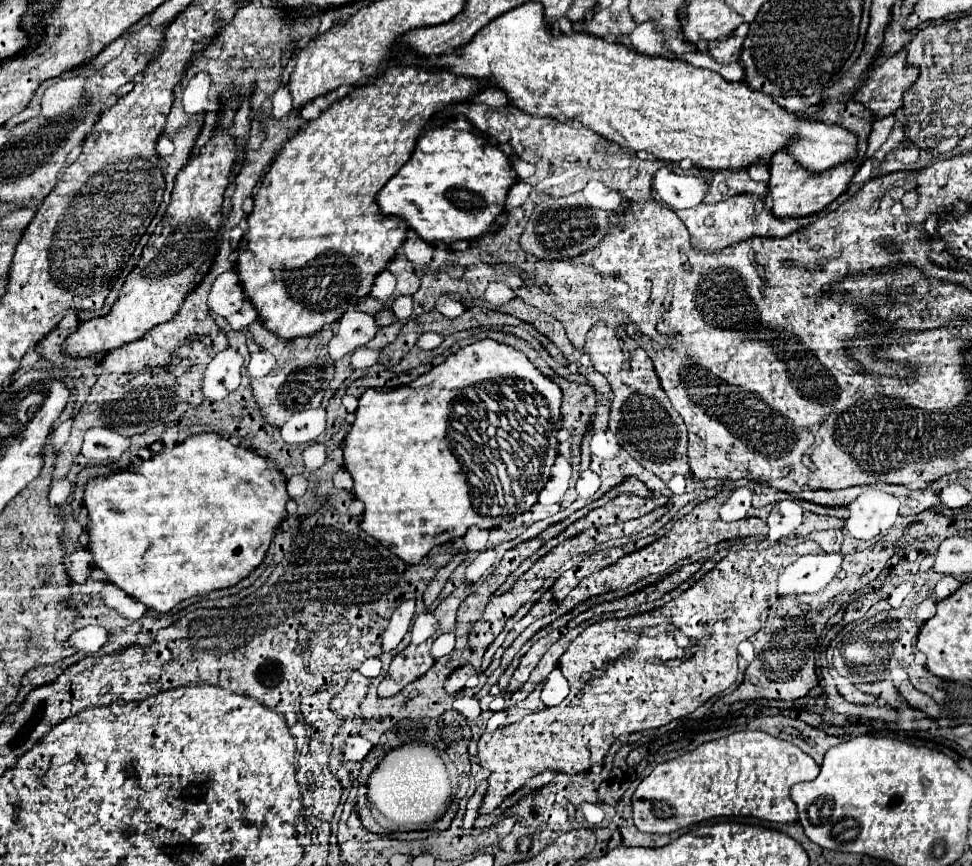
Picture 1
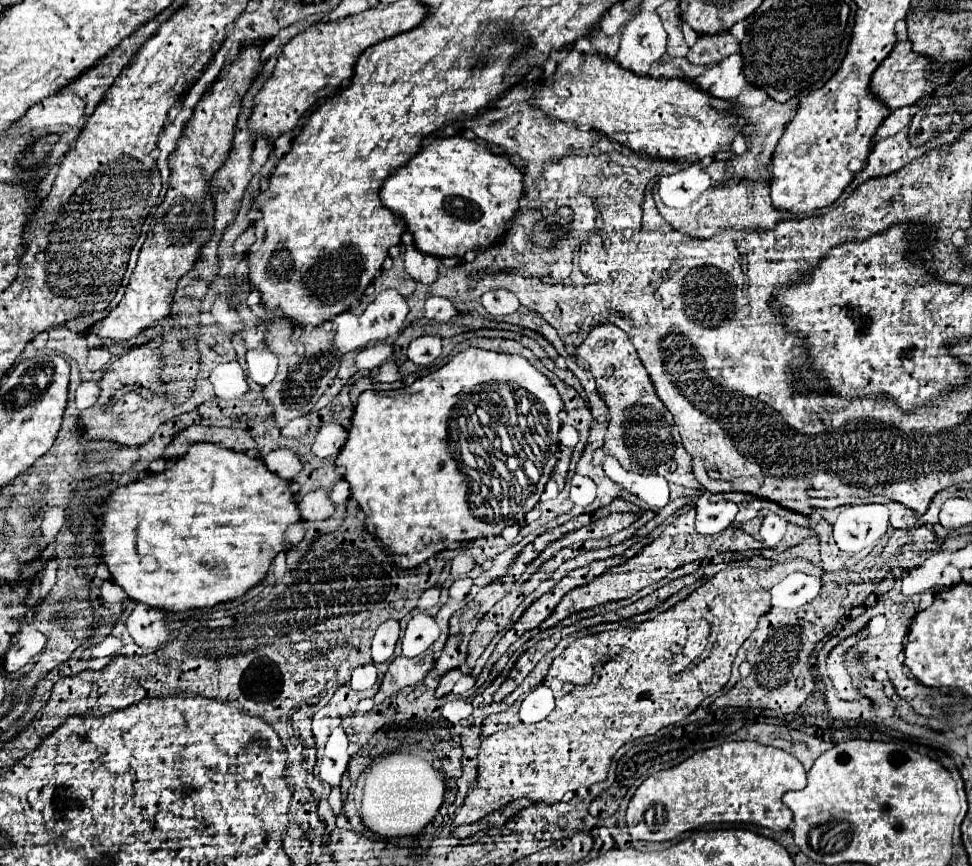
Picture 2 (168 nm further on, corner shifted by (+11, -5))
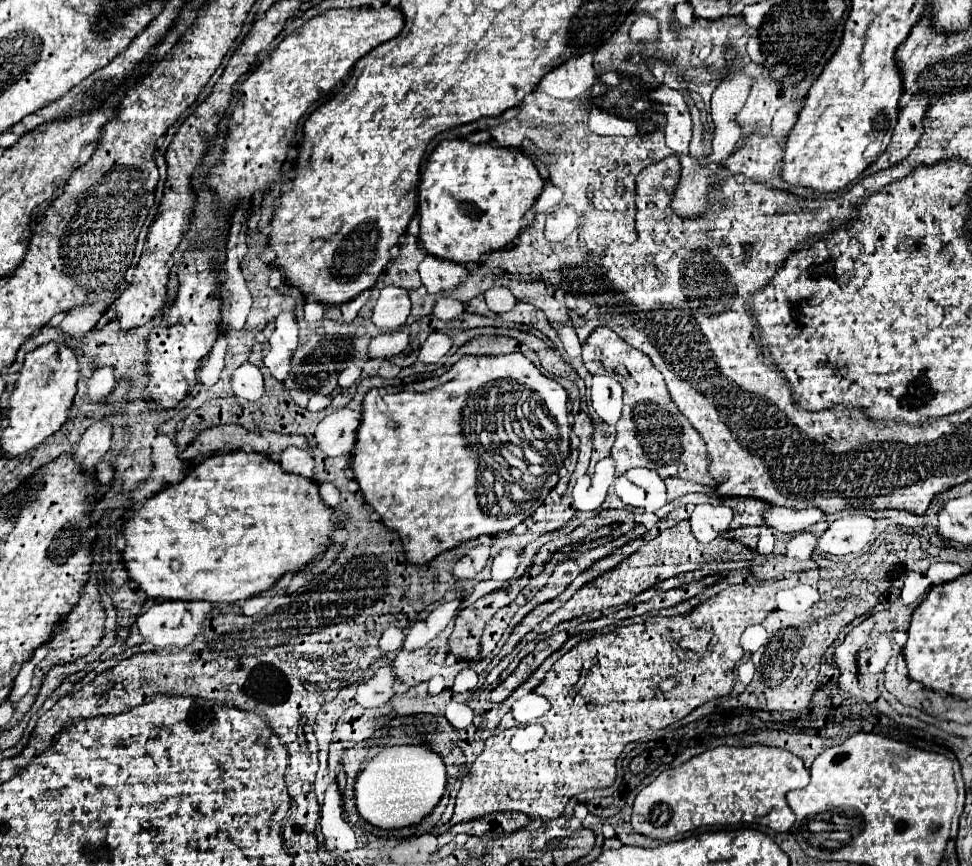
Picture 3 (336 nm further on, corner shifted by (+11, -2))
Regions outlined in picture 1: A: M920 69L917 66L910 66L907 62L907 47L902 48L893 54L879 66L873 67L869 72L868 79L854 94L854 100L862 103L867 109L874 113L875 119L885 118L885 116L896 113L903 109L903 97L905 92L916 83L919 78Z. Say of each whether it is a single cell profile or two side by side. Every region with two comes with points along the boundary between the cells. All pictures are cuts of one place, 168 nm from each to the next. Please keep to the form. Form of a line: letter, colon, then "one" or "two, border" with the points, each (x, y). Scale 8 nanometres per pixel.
A: one

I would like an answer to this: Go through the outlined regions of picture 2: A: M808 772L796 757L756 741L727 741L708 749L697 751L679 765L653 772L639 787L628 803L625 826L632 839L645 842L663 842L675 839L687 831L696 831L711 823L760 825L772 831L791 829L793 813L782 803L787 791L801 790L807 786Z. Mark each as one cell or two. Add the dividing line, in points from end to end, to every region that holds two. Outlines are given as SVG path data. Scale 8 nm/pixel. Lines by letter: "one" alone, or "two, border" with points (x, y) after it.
A: one

